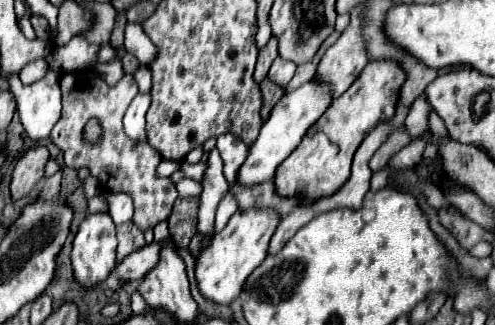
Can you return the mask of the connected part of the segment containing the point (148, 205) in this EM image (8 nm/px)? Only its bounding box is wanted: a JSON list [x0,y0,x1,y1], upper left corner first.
[51,70,177,230]

